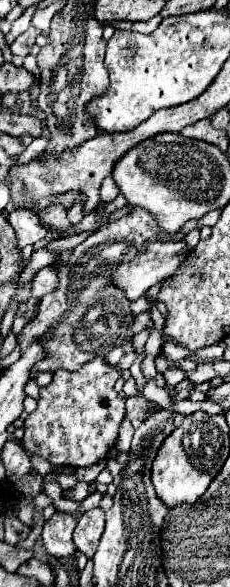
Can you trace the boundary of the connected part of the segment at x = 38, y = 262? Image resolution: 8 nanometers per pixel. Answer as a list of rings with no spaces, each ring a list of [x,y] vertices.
[[[45,248],[37,249],[31,255],[31,258],[19,276],[19,284],[26,283],[32,279],[35,273],[40,269],[53,264],[58,251],[48,251]]]

